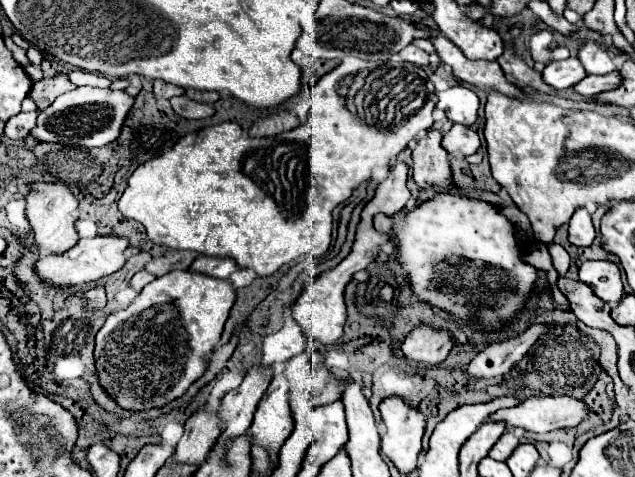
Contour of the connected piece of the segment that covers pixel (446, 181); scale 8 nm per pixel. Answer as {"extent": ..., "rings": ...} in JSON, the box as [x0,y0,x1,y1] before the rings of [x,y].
{"extent":[412,130,456,192],"rings":[[[428,130],[422,140],[418,140],[412,152],[412,178],[422,190],[438,188],[452,192],[456,188],[452,180],[452,170],[448,162],[448,152],[442,148],[442,132]]]}

